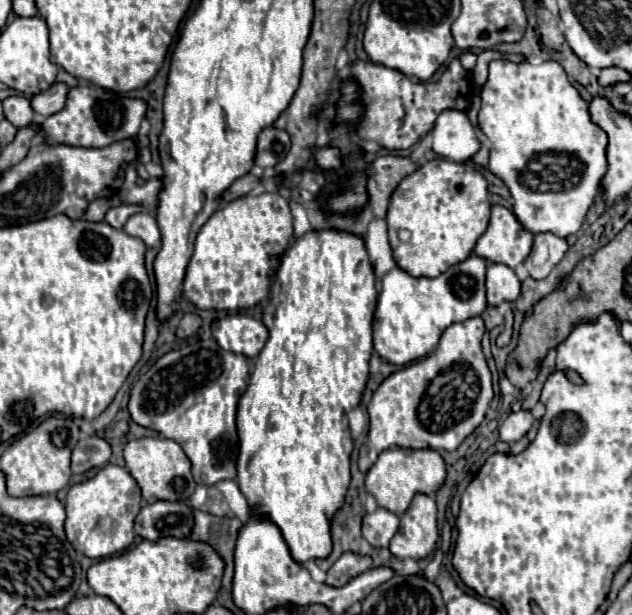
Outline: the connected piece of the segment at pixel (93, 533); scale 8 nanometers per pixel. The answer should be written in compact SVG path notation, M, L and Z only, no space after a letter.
M106 465L94 479L74 485L66 503L66 535L76 551L102 559L128 549L134 543L134 521L142 507L142 493L128 469Z

